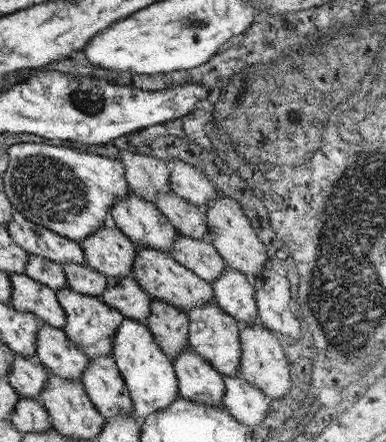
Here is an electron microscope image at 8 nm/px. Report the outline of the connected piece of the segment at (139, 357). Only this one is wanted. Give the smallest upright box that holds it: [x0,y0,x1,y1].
[111,318,179,418]

